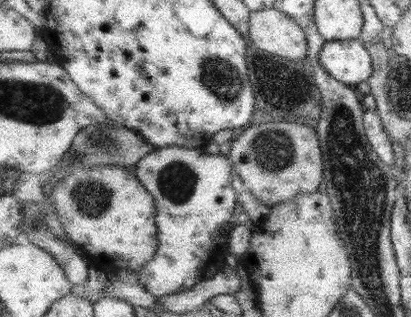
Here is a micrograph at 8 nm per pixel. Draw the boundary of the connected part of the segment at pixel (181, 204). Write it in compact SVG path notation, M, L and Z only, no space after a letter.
M168 146L164 148L159 148L158 150L150 153L137 165L137 176L141 179L141 182L149 188L150 192L154 194L156 198L157 208L158 208L158 226L160 226L159 235L160 236L160 246L158 247L158 255L154 261L150 261L148 265L138 269L138 279L139 283L142 283L148 291L152 292L154 295L160 297L164 295L170 295L184 290L189 290L198 283L204 280L209 280L216 277L216 274L226 265L226 257L231 254L230 240L231 235L234 230L234 226L230 221L234 217L234 211L236 211L236 205L238 205L238 193L234 189L234 170L235 163L230 159L230 156L225 156L224 154L210 154L206 152L205 148L189 148L184 146Z

